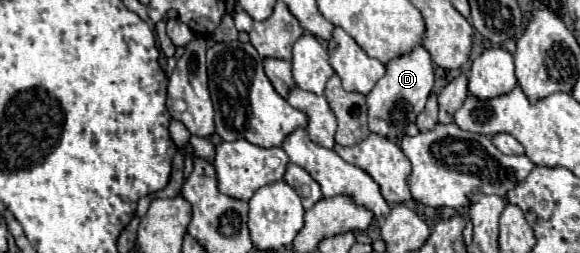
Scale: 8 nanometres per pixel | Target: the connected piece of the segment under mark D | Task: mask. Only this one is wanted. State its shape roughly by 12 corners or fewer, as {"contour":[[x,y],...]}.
{"contour":[[426,48],[394,58],[366,96],[370,132],[402,138],[424,110]]}

